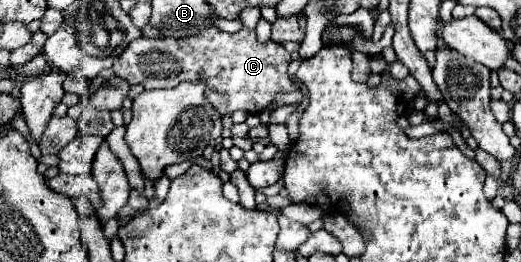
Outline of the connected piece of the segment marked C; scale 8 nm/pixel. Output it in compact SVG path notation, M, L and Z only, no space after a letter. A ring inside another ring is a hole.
M207 28L205 32L189 38L139 38L133 40L121 56L115 58L113 72L131 84L141 84L145 90L173 88L183 80L203 78L207 84L207 98L221 110L221 116L235 110L261 112L279 92L293 92L295 86L287 76L291 62L289 52L275 44L259 44L255 30L243 28L235 34ZM201 72L201 76L199 76Z

